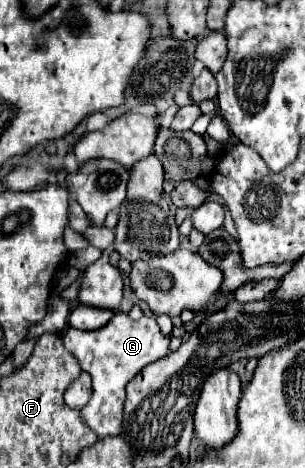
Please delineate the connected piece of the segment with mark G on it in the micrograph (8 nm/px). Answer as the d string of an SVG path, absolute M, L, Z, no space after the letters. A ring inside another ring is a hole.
M117 312L111 322L99 330L77 330L67 328L61 336L63 346L79 360L81 368L93 378L93 396L89 404L81 410L83 422L97 434L99 440L107 436L117 436L121 428L121 408L119 396L125 394L125 384L149 362L165 358L169 354L171 336L163 334L155 318L143 316L141 320L131 320L127 314Z

